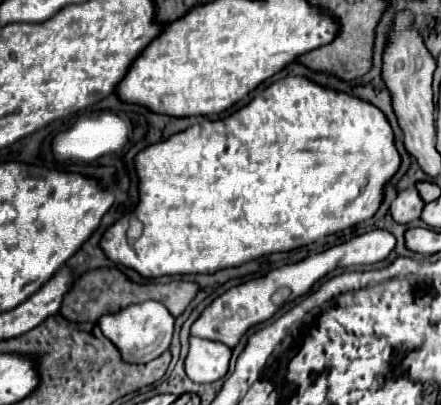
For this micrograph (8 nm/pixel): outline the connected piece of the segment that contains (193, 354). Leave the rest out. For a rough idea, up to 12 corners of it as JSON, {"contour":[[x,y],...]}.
{"contour":[[189,338],[185,372],[193,382],[227,374],[231,348]]}

